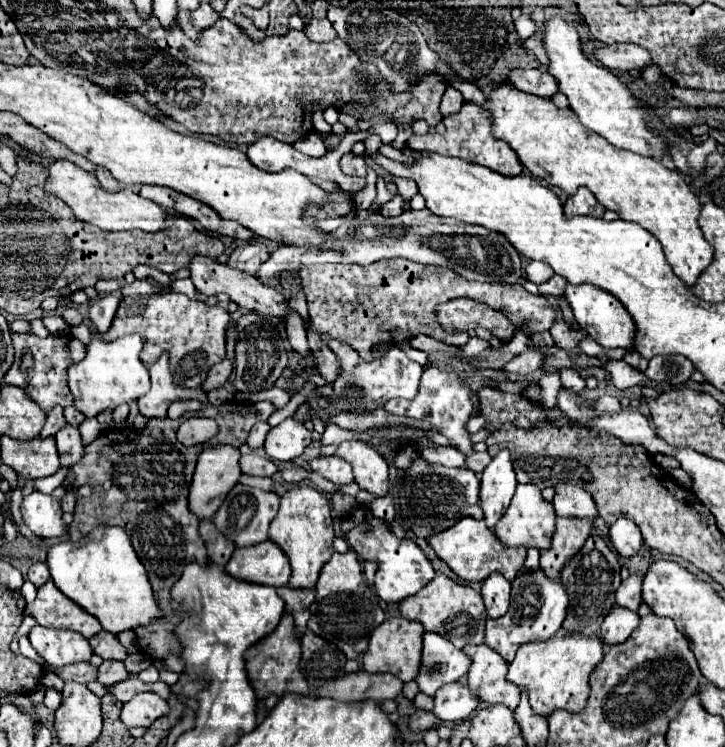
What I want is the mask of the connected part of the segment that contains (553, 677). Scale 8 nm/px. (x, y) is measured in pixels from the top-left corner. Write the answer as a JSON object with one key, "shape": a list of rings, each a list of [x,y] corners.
{"shape":[[[565,632],[543,642],[525,642],[519,646],[515,660],[509,664],[507,676],[513,684],[529,688],[529,704],[537,714],[547,716],[559,708],[577,712],[589,696],[589,674],[603,660],[603,656],[605,644],[597,634],[587,636]]]}

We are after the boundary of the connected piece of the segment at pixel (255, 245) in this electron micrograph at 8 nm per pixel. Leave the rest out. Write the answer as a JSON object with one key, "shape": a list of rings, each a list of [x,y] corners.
{"shape":[[[255,238],[251,242],[245,242],[241,246],[237,246],[233,250],[233,254],[229,256],[229,266],[243,270],[247,274],[257,272],[257,268],[269,258],[269,248],[263,240]]]}

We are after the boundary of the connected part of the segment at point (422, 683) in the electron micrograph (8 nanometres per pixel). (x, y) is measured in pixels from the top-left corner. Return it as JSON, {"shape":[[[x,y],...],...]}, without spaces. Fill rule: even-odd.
{"shape":[[[435,632],[423,634],[423,656],[421,668],[415,678],[419,690],[427,696],[435,696],[435,692],[449,682],[457,682],[467,674],[471,666],[471,658],[457,650],[449,640]]]}

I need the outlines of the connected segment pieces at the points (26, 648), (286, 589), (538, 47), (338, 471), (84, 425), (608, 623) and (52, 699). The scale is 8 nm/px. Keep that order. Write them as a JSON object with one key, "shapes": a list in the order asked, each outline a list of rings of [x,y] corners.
{"shapes":[[[[26,637],[19,638],[19,649],[20,653],[24,655],[25,657],[39,663],[42,665],[43,669],[47,669],[47,663],[43,659],[42,656],[40,656],[36,650],[31,646],[29,639]]],[[[283,584],[277,588],[277,594],[285,600],[287,612],[293,614],[297,622],[297,632],[305,632],[309,620],[309,606],[315,600],[315,588],[291,588],[289,584]]],[[[535,34],[523,42],[523,47],[527,50],[533,51],[535,56],[541,63],[548,66],[549,59],[542,45],[542,38],[540,34]]],[[[315,456],[311,458],[311,470],[321,474],[323,478],[335,482],[335,484],[351,484],[353,482],[353,472],[349,462],[341,460],[339,456]]],[[[85,418],[83,422],[81,422],[81,426],[79,426],[79,430],[81,430],[81,436],[83,436],[83,442],[91,442],[97,434],[101,434],[101,426],[99,426],[99,422],[97,422],[97,418]]],[[[613,606],[613,610],[605,616],[603,624],[601,624],[601,638],[605,644],[613,646],[619,644],[621,640],[625,642],[633,630],[639,626],[639,614],[623,608],[623,606]]],[[[47,688],[43,702],[45,702],[45,706],[47,706],[49,710],[57,710],[57,706],[61,704],[61,692],[55,690],[55,688]]]]}

